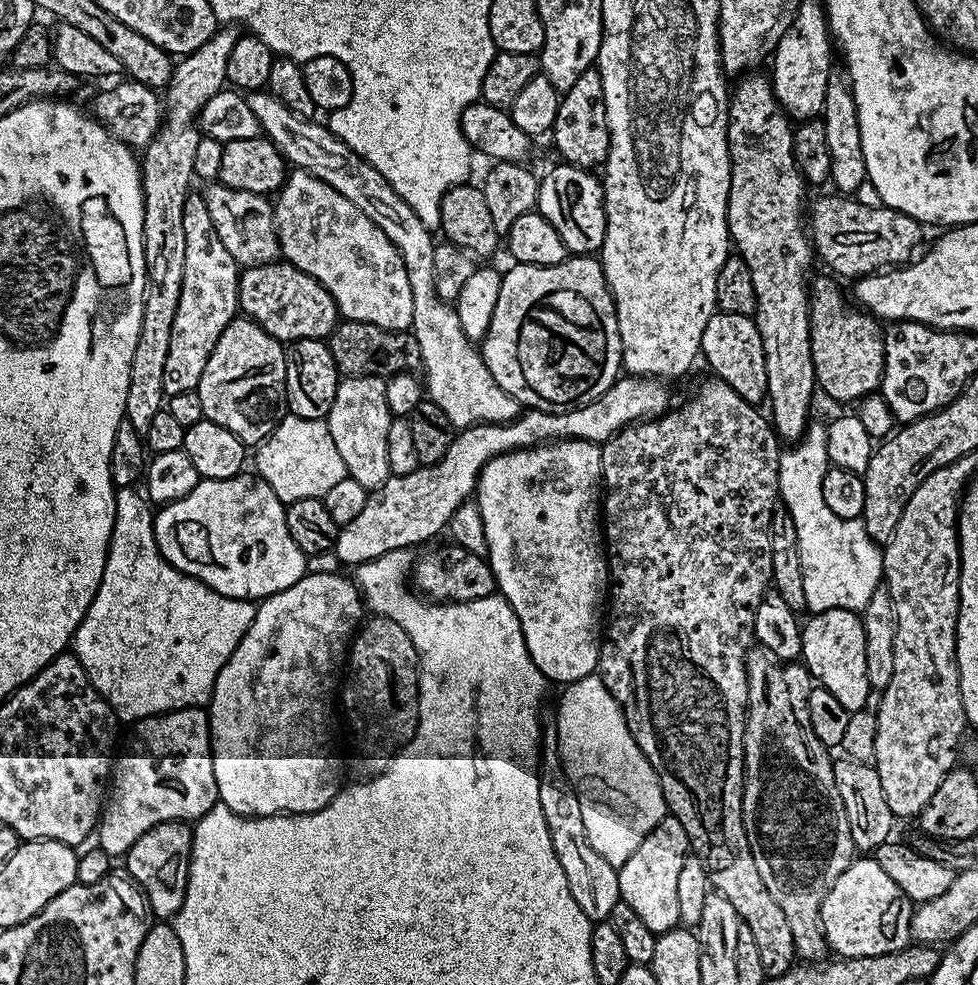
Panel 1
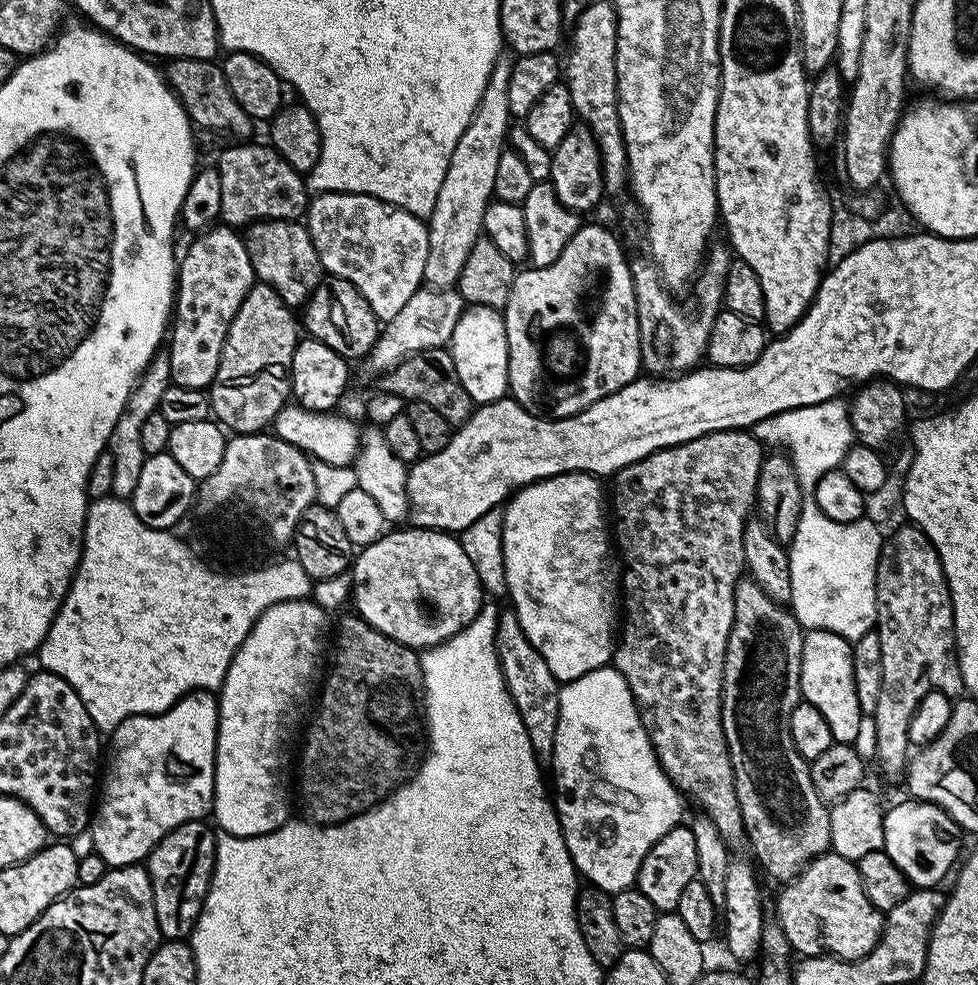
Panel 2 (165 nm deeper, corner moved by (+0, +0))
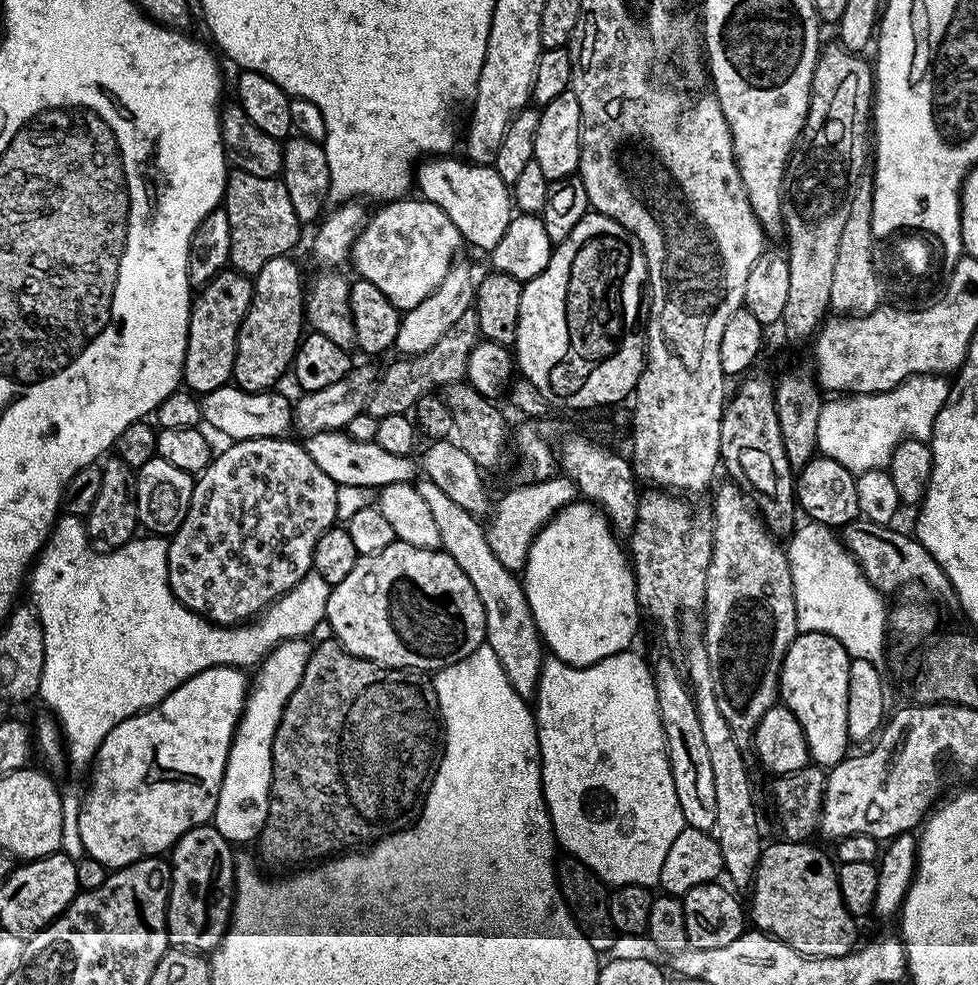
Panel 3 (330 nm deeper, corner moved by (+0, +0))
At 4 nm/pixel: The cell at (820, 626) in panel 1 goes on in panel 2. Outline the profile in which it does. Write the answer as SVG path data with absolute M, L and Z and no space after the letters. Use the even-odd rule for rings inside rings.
M813 628L805 631L802 646L802 670L800 671L800 695L803 703L816 707L826 718L830 734L837 744L855 745L860 736L862 713L858 706L858 694L854 690L854 666L852 644L838 634Z

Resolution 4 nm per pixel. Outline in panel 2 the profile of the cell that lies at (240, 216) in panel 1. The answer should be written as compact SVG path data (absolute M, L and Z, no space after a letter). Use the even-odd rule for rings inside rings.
M257 220L248 225L243 238L257 281L269 284L293 310L307 304L325 275L307 227L295 220Z

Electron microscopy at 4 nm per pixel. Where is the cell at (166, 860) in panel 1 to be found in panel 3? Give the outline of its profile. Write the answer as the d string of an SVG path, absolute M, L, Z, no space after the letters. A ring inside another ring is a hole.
M211 823L199 824L196 828L186 830L186 834L182 834L182 838L178 838L176 843L170 849L170 863L172 866L172 885L168 891L168 942L169 945L185 950L191 950L197 954L211 954L222 942L222 938L228 933L228 926L232 923L232 903L236 897L236 866L237 857L232 857L234 851L233 845L227 838Z

